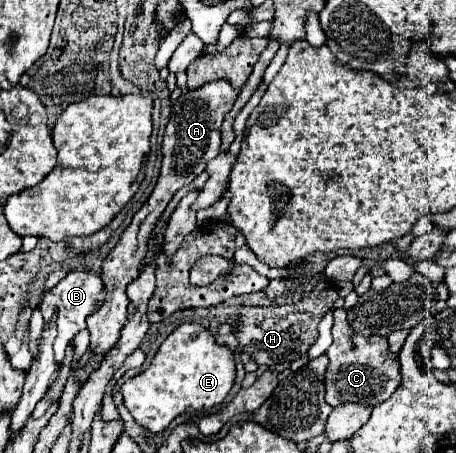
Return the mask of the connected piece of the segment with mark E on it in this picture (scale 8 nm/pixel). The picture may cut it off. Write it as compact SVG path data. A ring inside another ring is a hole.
M181 324L159 346L149 368L123 382L121 392L135 422L155 434L161 434L179 414L209 414L225 400L233 382L235 362L231 350L227 346L217 346L211 332L203 326Z

